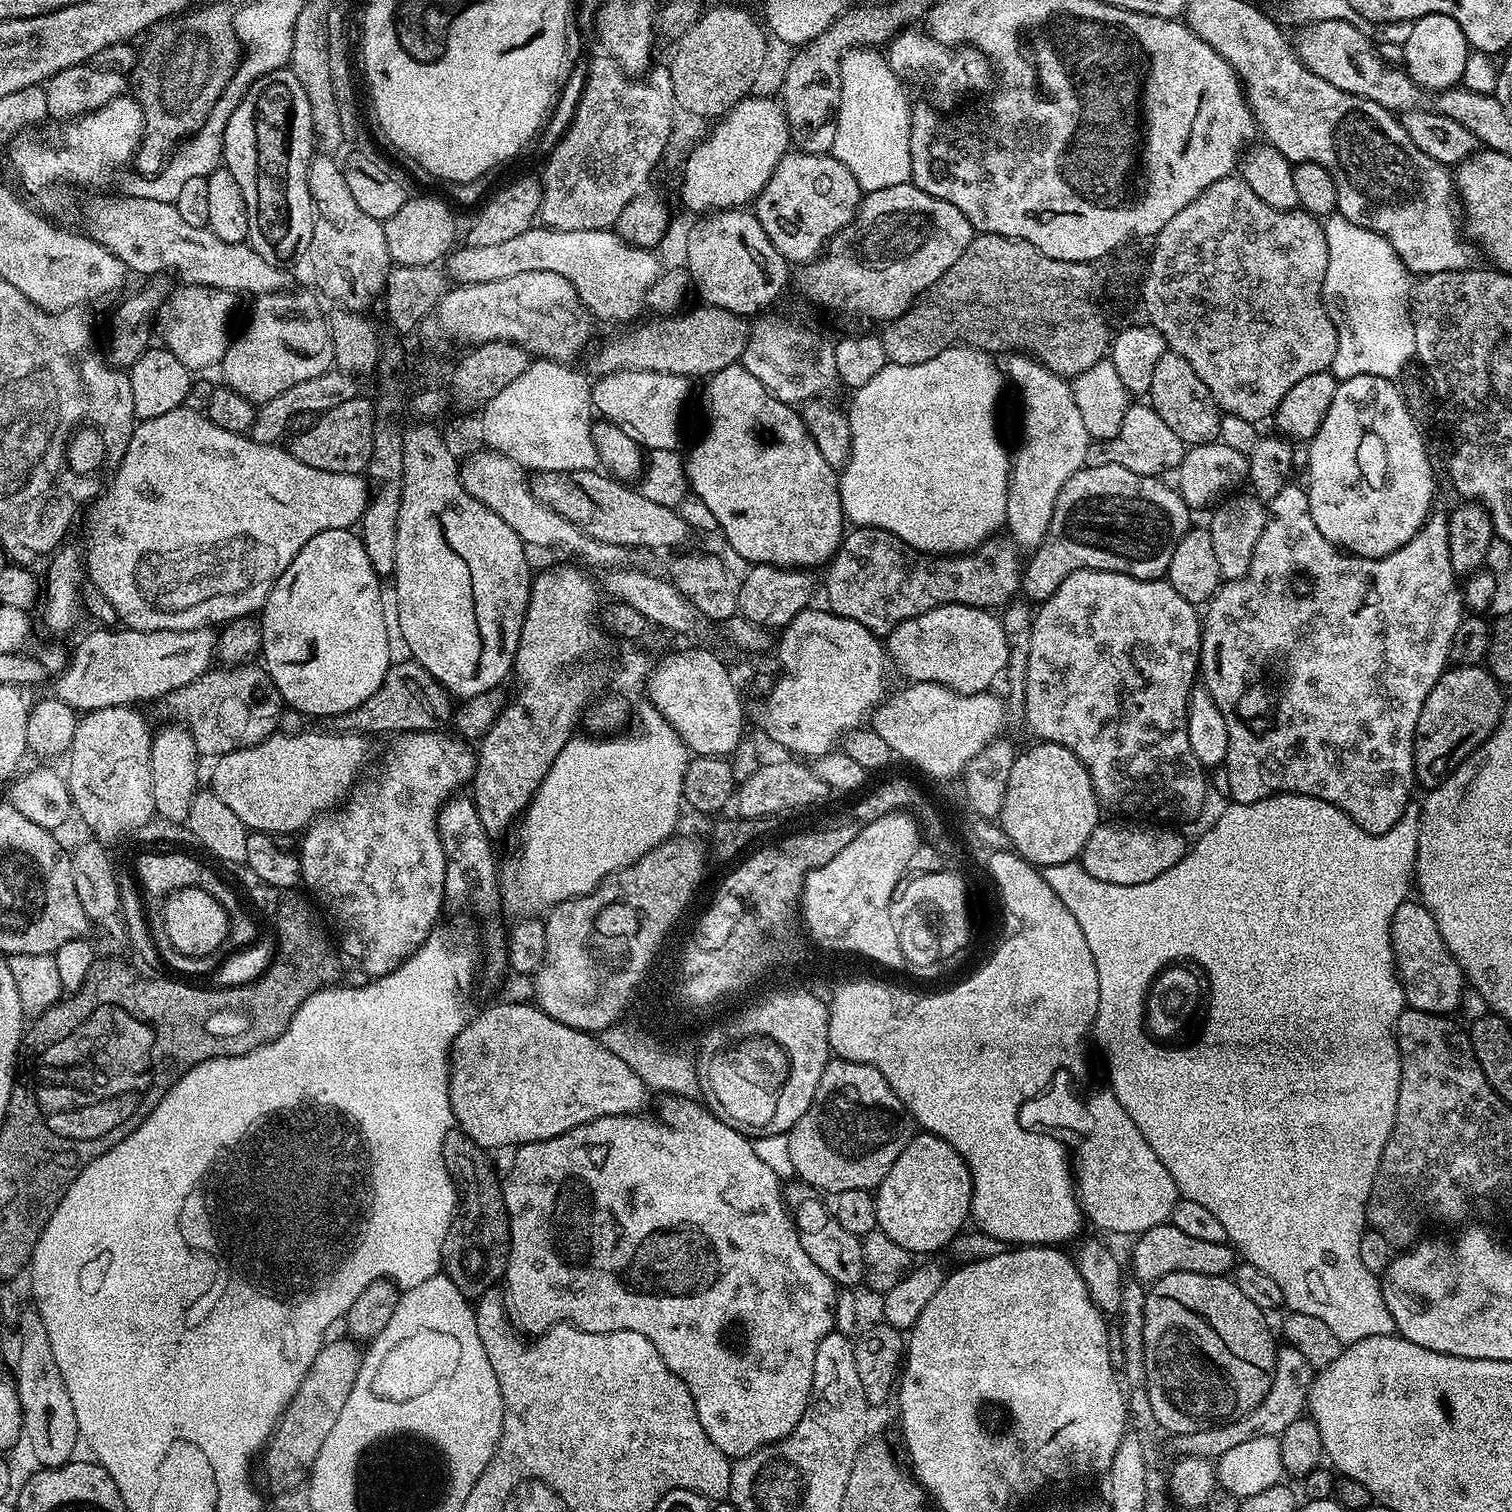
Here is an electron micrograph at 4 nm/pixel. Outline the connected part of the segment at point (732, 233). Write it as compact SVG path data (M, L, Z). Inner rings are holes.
M730 208L717 210L705 215L688 232L688 268L687 275L693 289L700 291L705 305L722 310L730 310L745 318L756 318L780 296L780 291L790 284L790 264L770 242L766 230L758 222L755 211Z

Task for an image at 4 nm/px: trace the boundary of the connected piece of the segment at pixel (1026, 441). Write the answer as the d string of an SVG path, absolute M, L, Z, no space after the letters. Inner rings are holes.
M1012 354L1003 361L1002 368L1007 379L1020 391L1020 408L1024 417L1020 420L1020 445L1010 460L1008 473L1008 497L1006 498L1006 532L1021 549L1034 550L1050 530L1050 518L1054 518L1054 506L1058 502L1058 494L1062 494L1062 486L1075 472L1085 467L1084 459L1090 443L1079 404L1072 393L1072 384L1067 379L1051 372L1042 366L1034 357L1027 354Z

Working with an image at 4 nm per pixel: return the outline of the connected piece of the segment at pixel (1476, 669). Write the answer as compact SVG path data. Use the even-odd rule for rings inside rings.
M1462 664L1459 666L1449 667L1438 678L1438 682L1434 682L1434 690L1430 690L1430 694L1426 694L1426 702L1422 702L1422 714L1418 714L1418 726L1416 727L1416 733L1414 734L1414 762L1416 763L1416 784L1419 787L1424 787L1424 790L1431 790L1436 788L1441 780L1445 780L1446 777L1452 775L1452 769L1457 768L1462 761L1474 750L1481 748L1485 742L1491 738L1492 731L1498 726L1500 721L1500 715L1504 713L1504 706L1506 703L1506 697L1504 697L1505 689L1502 687L1500 681L1493 678L1491 672L1487 667L1478 664Z

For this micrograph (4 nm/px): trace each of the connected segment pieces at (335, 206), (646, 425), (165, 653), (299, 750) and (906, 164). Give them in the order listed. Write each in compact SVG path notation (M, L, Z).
M328 154L313 155L308 163L308 189L312 199L312 237L306 249L308 264L312 267L312 276L320 287L319 295L340 304L341 309L349 312L363 313L372 303L381 299L384 283L388 281L390 261L386 250L386 234L381 221L370 218L354 202L350 194L350 186L346 186L346 178L339 163L335 164L333 157Z
M615 372L613 376L605 376L595 381L592 390L592 407L600 412L607 421L617 424L634 442L645 450L677 451L684 436L684 407L688 404L688 395L692 388L689 377L678 374L662 374L661 372Z
M96 626L93 627L93 632L88 632L80 640L80 645L70 652L70 659L64 665L63 672L55 677L56 692L54 692L55 699L66 702L66 706L76 709L77 713L83 714L86 712L93 712L99 708L113 708L114 706L140 706L143 700L154 700L158 696L160 698L167 697L168 693L175 691L180 687L184 687L188 683L194 682L196 679L203 676L203 674L213 667L214 657L216 653L217 633L211 627L199 628L198 630L154 630L153 632L143 632L142 630L134 630L133 628L121 627L120 632L115 632L117 629L112 626Z
M359 732L273 734L260 744L215 757L210 791L218 794L251 831L300 834L357 787L360 771L372 756L368 742L369 737Z
M858 46L849 49L840 61L840 73L842 74L842 94L831 153L850 170L863 193L909 183L912 176L910 166L912 104L908 102L903 83L890 69L887 57L876 48Z

